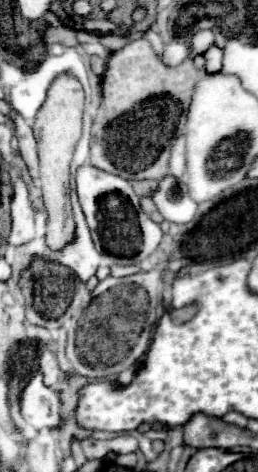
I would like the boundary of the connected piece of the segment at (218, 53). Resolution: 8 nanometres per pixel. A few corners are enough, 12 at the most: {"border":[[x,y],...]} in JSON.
{"border":[[210,47],[204,53],[206,71],[222,69],[222,49]]}

